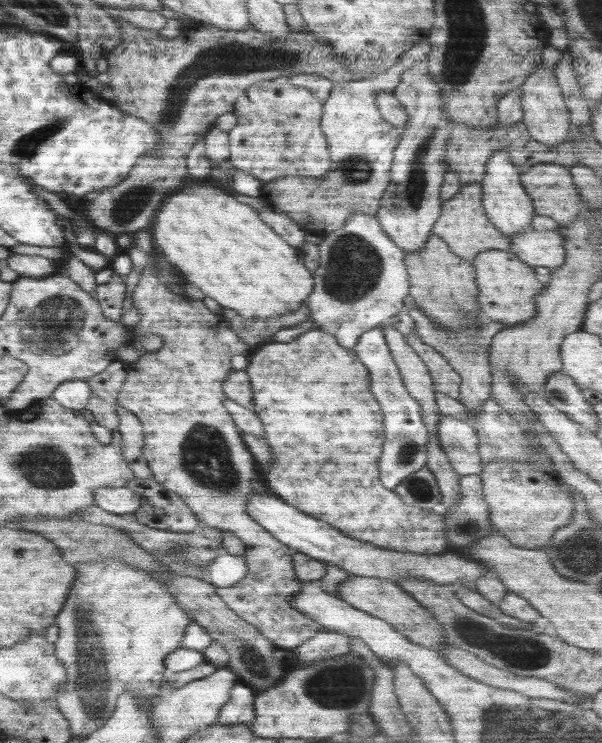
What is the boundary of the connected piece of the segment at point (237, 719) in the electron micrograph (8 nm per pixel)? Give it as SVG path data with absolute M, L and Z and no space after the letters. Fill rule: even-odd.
M239 681L232 687L230 700L220 709L217 722L221 725L249 723L254 717L257 691Z

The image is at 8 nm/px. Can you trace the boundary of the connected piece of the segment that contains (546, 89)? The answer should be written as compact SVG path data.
M540 64L540 66L534 67L532 74L526 78L524 84L520 85L519 88L520 93L522 93L520 96L523 111L522 121L528 130L528 134L530 134L530 138L546 146L562 144L569 135L571 114L570 111L566 110L563 93L557 78L550 70L546 70Z

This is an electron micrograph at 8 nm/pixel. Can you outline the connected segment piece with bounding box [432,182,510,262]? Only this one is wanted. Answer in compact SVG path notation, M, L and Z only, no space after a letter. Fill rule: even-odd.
M479 182L462 185L450 200L441 206L440 216L432 227L432 234L444 239L451 251L460 258L471 262L483 250L507 250L510 239L490 222L483 208L483 192Z

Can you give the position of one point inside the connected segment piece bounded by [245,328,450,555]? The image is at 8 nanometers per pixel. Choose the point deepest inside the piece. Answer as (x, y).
(325, 432)

